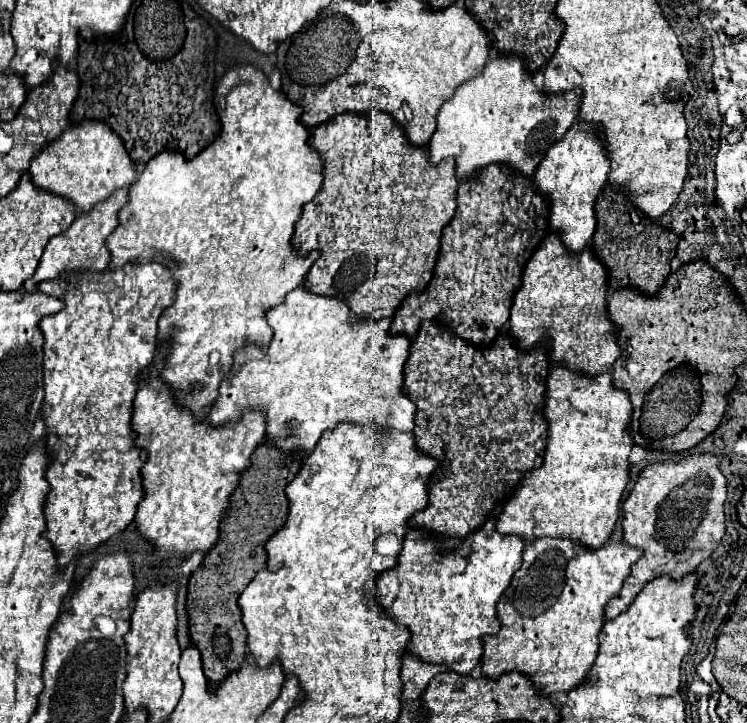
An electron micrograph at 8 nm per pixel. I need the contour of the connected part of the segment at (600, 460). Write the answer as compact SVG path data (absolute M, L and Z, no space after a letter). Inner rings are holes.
M563 362L551 366L547 378L545 394L545 420L549 422L549 438L543 456L543 466L531 470L523 476L523 482L515 486L515 494L503 506L497 520L497 530L501 534L517 534L525 542L541 536L571 538L581 540L589 548L603 546L619 520L619 504L629 482L629 452L633 448L631 432L627 430L631 422L631 400L625 390L613 386L613 374L603 372L597 376L587 376L583 372L569 370Z

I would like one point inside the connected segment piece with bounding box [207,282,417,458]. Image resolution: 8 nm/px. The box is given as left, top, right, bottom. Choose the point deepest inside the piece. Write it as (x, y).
(324, 365)

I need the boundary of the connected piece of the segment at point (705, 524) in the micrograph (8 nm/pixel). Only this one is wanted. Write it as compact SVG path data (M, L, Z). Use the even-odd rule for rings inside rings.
M695 452L681 460L651 462L641 470L631 494L623 502L623 540L629 542L631 546L643 548L643 556L631 566L631 574L623 582L619 594L615 594L611 602L607 602L605 618L615 618L623 610L627 610L635 600L635 596L641 592L641 588L655 576L683 578L713 554L713 544L719 542L725 534L725 500L727 500L725 486L727 482L719 470L719 458L707 452L705 454Z

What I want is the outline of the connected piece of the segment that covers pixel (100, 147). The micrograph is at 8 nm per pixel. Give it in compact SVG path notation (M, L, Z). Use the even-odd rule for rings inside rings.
M79 122L67 126L57 140L47 144L43 152L31 160L29 174L33 184L69 198L79 212L91 210L97 202L111 196L113 190L129 186L137 178L123 140L109 126L103 126L103 122Z

